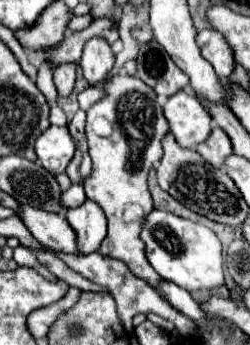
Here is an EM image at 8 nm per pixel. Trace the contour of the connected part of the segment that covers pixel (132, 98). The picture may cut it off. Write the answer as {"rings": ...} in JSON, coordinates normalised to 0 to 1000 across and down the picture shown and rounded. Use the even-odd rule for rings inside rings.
{"rings":[[[444,220],[412,243],[412,255],[420,255],[420,284],[380,296],[348,319],[348,354],[340,354],[356,452],[372,464],[372,504],[340,528],[340,557],[348,574],[380,580],[420,609],[428,626],[428,684],[420,701],[404,701],[404,725],[388,730],[500,759],[548,806],[596,817],[636,846],[636,823],[652,817],[652,806],[612,783],[612,771],[596,771],[596,754],[580,748],[580,701],[564,701],[556,678],[564,678],[564,655],[580,649],[580,632],[596,626],[596,614],[612,614],[612,574],[588,545],[588,499],[612,481],[612,470],[644,464],[652,446],[644,406],[668,388],[676,365],[644,325],[644,307],[620,296],[620,267],[596,249],[580,249],[580,238],[564,238],[556,226]]]}

